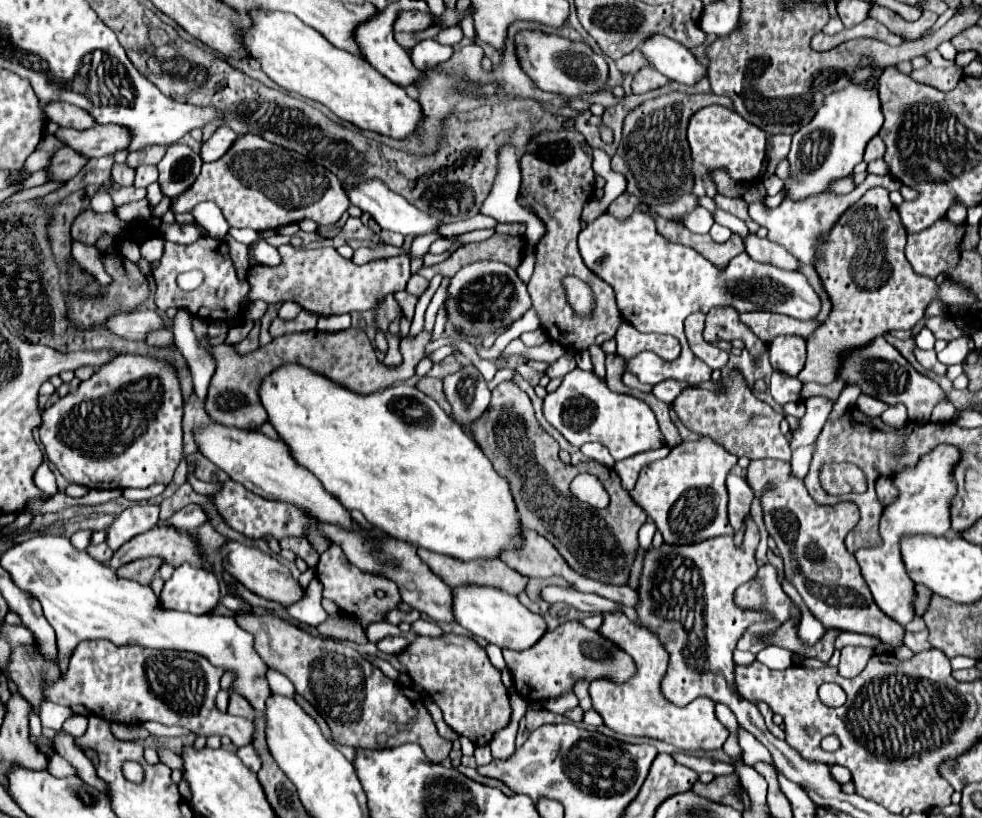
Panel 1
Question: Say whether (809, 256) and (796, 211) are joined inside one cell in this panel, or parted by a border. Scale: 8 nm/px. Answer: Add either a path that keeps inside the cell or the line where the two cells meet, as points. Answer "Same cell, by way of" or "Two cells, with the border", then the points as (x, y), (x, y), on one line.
Same cell, by way of (807, 228)

